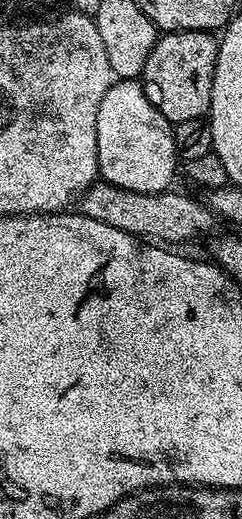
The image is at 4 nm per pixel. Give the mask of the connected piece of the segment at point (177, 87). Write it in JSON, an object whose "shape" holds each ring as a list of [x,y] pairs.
{"shape":[[[169,31],[157,38],[154,49],[150,49],[150,57],[146,57],[142,82],[146,97],[150,97],[150,105],[154,105],[154,109],[158,109],[158,113],[162,113],[162,117],[166,117],[169,123],[175,125],[207,116],[219,48],[217,36],[211,31]]]}

